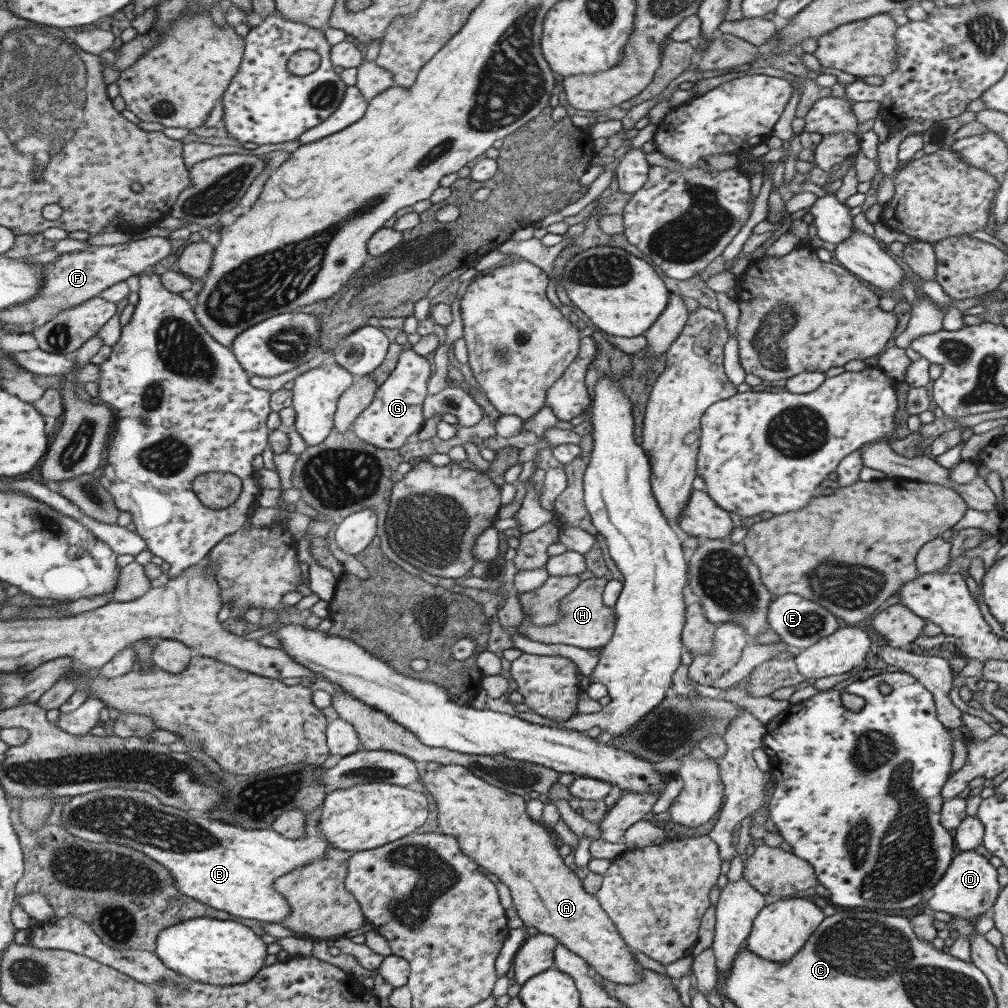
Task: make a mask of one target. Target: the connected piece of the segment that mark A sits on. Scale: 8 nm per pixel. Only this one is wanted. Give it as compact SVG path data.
M458 764L441 765L433 771L418 774L418 782L424 792L431 794L436 804L436 819L439 832L458 841L460 851L473 859L480 868L495 874L508 887L512 906L523 926L535 928L537 933L552 936L563 947L586 961L591 973L615 984L631 985L641 979L639 965L629 948L621 940L615 926L599 907L597 899L583 890L582 880L565 866L557 849L551 843L551 830L543 823L533 823L525 813L525 801L521 796L507 792L495 785L487 784L474 773Z

